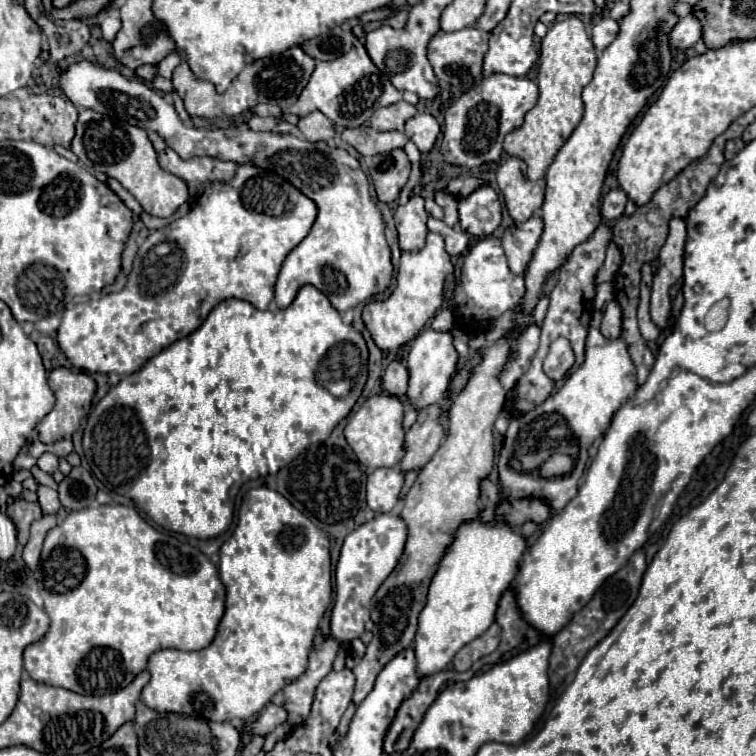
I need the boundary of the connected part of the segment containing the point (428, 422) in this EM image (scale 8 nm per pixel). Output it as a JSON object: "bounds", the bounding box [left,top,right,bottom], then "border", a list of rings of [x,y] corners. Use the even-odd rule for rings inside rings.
{"bounds":[399,405,445,475],"border":[[[439,405],[431,407],[431,411],[423,411],[417,417],[415,425],[407,431],[403,443],[403,459],[399,463],[399,471],[405,475],[409,471],[419,471],[429,463],[429,459],[439,449],[445,437],[443,427],[439,425]]]}

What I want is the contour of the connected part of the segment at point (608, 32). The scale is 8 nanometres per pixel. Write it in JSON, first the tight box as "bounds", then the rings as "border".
{"bounds":[591,17,619,55],"border":[[[611,17],[597,19],[597,23],[591,29],[591,39],[593,39],[597,55],[615,39],[617,31],[619,31],[619,23],[615,19],[611,19]]]}

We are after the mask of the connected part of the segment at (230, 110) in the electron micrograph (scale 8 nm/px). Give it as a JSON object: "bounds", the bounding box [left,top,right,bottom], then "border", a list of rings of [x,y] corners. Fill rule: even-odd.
{"bounds":[171,47,315,119],"border":[[[291,47],[281,55],[267,57],[267,59],[247,65],[233,81],[237,85],[231,85],[223,95],[219,95],[215,87],[211,87],[211,83],[195,79],[195,75],[191,75],[191,69],[183,61],[175,67],[171,81],[173,81],[173,89],[183,99],[189,115],[215,119],[215,117],[225,117],[225,115],[239,115],[241,111],[251,109],[259,103],[273,103],[279,107],[293,105],[299,99],[303,87],[307,85],[307,79],[311,77],[313,69],[315,69],[315,59],[311,59],[301,47]]]}

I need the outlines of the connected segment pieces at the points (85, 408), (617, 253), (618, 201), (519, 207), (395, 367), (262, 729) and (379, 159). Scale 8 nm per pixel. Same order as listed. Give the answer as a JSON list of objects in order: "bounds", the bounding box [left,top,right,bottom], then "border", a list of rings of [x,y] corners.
[{"bounds":[37,367,95,443],"border":[[[57,367],[49,373],[49,387],[57,397],[57,403],[51,409],[51,413],[47,413],[37,425],[37,433],[43,443],[55,443],[61,439],[69,439],[79,429],[81,419],[89,413],[91,401],[95,395],[95,381],[87,373],[75,373],[65,367]]]},{"bounds":[597,241,621,283],"border":[[[611,241],[607,245],[607,257],[605,257],[605,263],[601,267],[601,271],[597,273],[597,283],[603,283],[603,281],[613,281],[617,271],[621,267],[621,249]]]},{"bounds":[601,189,627,221],"border":[[[613,189],[609,191],[605,197],[603,197],[603,205],[601,205],[601,215],[603,215],[603,221],[615,221],[623,215],[625,211],[625,203],[627,203],[627,197],[623,195],[621,189]]]},{"bounds":[497,157,543,223],"border":[[[507,157],[497,171],[499,189],[503,191],[507,211],[515,223],[527,221],[543,203],[543,181],[531,183],[525,173],[527,165],[519,157]]]},{"bounds":[383,361,409,399],"border":[[[391,361],[383,375],[383,389],[393,397],[403,399],[407,393],[407,381],[409,381],[407,369],[399,361]]]},{"bounds":[249,703,287,737],"border":[[[269,703],[269,705],[265,707],[265,711],[251,723],[249,735],[251,735],[251,737],[257,737],[257,735],[265,737],[265,735],[269,735],[275,727],[279,727],[281,723],[285,723],[285,719],[287,719],[287,713],[285,713],[283,705],[273,705],[273,703]]]},{"bounds":[369,149,411,203],"border":[[[395,149],[391,153],[379,153],[371,157],[369,173],[375,185],[377,199],[383,203],[393,203],[409,179],[411,163],[403,149]]]}]

